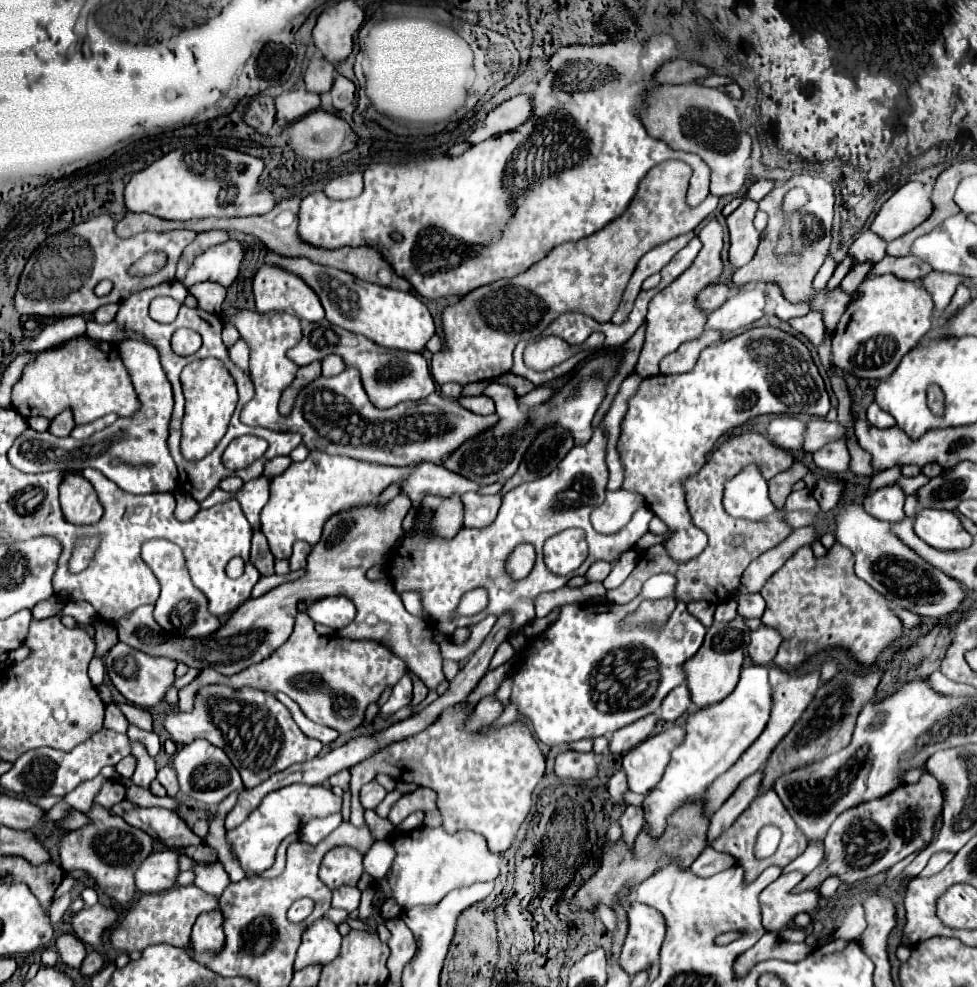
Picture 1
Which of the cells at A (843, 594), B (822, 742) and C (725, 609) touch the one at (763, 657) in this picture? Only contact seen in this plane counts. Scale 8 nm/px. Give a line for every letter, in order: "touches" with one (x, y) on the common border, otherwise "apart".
A: touches (780, 642)
B: apart
C: apart

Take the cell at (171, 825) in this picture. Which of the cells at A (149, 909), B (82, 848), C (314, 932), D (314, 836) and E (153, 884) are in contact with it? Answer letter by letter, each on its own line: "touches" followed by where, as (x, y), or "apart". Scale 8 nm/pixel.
A: apart
B: touches (138, 828)
C: apart
D: apart
E: touches (172, 848)

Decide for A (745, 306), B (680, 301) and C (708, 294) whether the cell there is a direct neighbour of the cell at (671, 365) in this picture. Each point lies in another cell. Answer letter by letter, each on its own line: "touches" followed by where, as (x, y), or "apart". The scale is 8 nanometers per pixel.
A: touches (716, 330)
B: touches (677, 349)
C: apart

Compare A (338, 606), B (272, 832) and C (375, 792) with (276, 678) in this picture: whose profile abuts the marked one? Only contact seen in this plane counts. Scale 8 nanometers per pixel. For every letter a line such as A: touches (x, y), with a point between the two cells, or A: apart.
A: touches (311, 617)
B: apart
C: apart

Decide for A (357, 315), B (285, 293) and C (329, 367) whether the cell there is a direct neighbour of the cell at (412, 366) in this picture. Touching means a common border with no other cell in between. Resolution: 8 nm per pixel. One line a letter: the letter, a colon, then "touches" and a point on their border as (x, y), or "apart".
A: touches (370, 339)
B: touches (315, 321)
C: touches (338, 355)

